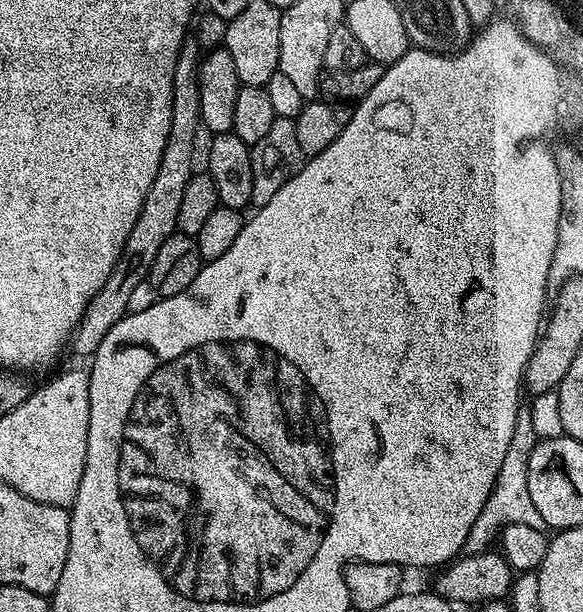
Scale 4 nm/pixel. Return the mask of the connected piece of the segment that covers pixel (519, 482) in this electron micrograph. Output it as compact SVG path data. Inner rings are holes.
M526 406L519 407L516 430L512 430L512 442L508 442L508 450L504 454L504 463L500 465L500 474L496 474L492 494L488 494L488 502L484 502L480 518L476 518L476 522L472 522L472 530L468 530L467 553L487 551L499 539L502 529L512 523L523 523L543 533L547 531L544 518L540 518L540 510L536 510L536 505L532 503L532 494L528 494L528 458L539 439L540 433L534 429L529 410Z

